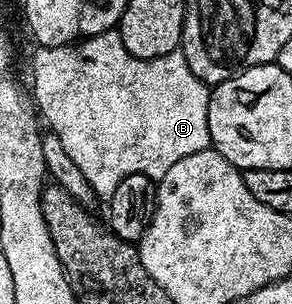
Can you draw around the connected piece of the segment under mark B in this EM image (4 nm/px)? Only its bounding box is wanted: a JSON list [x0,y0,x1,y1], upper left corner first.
[32,31,209,199]

